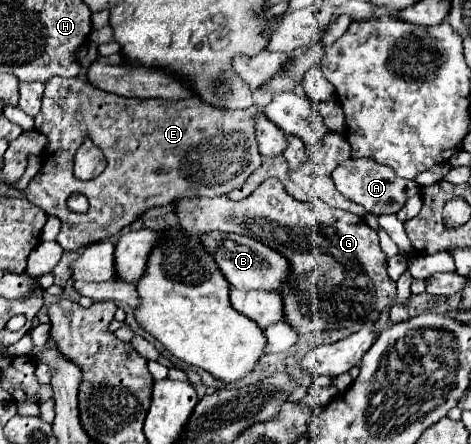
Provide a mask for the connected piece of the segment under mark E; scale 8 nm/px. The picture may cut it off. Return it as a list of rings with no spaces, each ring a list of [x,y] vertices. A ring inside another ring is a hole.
[[[82,74],[70,80],[54,76],[46,82],[42,110],[34,118],[34,128],[48,136],[48,146],[40,156],[42,158],[40,172],[30,180],[26,188],[26,198],[32,204],[40,206],[44,212],[58,216],[62,220],[58,242],[64,250],[76,250],[84,244],[100,242],[104,238],[114,236],[124,226],[132,224],[144,210],[152,206],[162,206],[176,198],[198,198],[198,196],[214,198],[244,184],[244,180],[262,162],[254,136],[256,114],[258,114],[256,106],[226,112],[226,108],[214,108],[212,104],[206,104],[198,96],[186,100],[110,96],[110,92],[102,92],[86,84],[86,80],[82,80]],[[86,136],[92,138],[92,142],[104,152],[108,160],[106,170],[94,180],[78,180],[74,176],[74,154]],[[74,192],[82,192],[88,196],[90,210],[86,214],[76,214],[68,210],[66,200]]]

